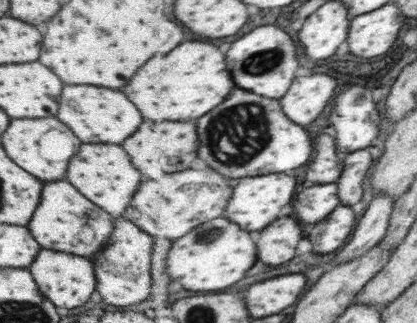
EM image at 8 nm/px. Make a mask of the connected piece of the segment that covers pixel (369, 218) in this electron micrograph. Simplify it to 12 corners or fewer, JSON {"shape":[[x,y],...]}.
{"shape":[[381,193],[329,269],[361,257],[386,236],[396,201]]}

